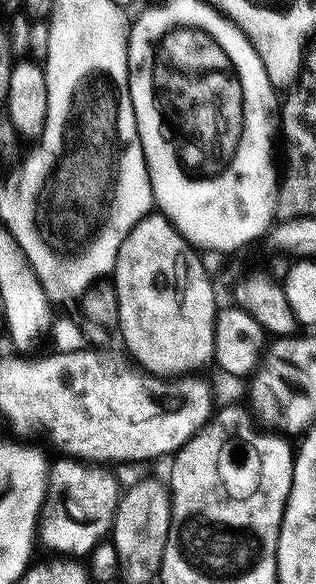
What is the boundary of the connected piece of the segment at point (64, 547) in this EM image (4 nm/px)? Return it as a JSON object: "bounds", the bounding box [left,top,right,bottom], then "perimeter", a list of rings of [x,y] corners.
{"bounds":[37,457,121,557],"perimeter":[[[59,457],[52,462],[47,477],[47,498],[43,500],[43,510],[39,513],[37,535],[47,547],[52,547],[52,552],[62,553],[67,557],[87,557],[97,543],[102,543],[108,538],[109,532],[115,525],[115,510],[119,504],[121,486],[115,480],[111,471],[106,471],[106,466],[92,465],[87,461],[80,461],[74,457]]]}

